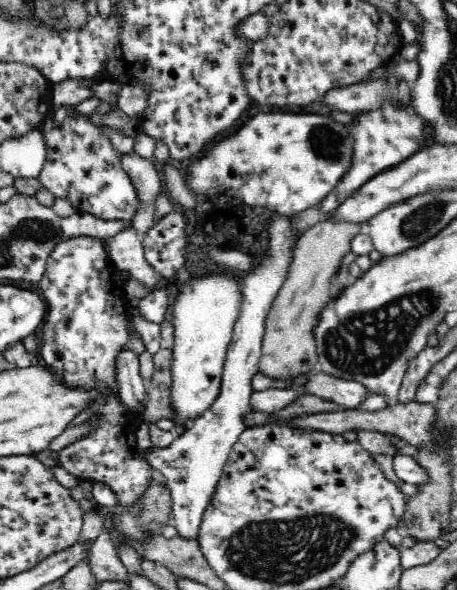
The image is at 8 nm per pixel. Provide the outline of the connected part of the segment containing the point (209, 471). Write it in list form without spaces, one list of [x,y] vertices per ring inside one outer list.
[[[277,213],[274,217],[274,223],[271,222],[268,228],[267,254],[258,261],[254,273],[243,275],[244,303],[239,321],[235,324],[232,341],[228,345],[218,397],[210,409],[191,422],[182,435],[174,437],[168,447],[152,446],[141,450],[141,456],[153,467],[157,475],[164,478],[166,487],[172,492],[172,526],[178,529],[178,536],[186,541],[198,543],[204,511],[210,505],[210,499],[216,491],[232,446],[247,428],[246,417],[255,411],[250,403],[250,397],[255,392],[252,379],[260,373],[266,316],[276,292],[284,281],[296,243],[292,217]]]

